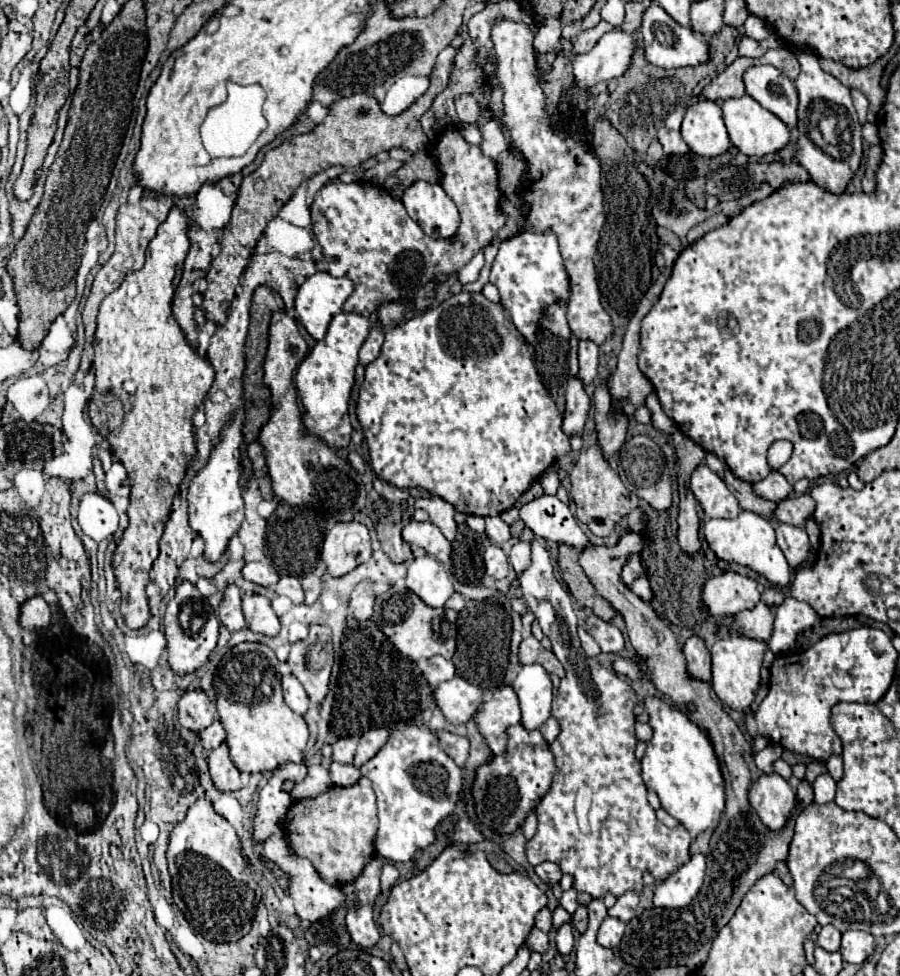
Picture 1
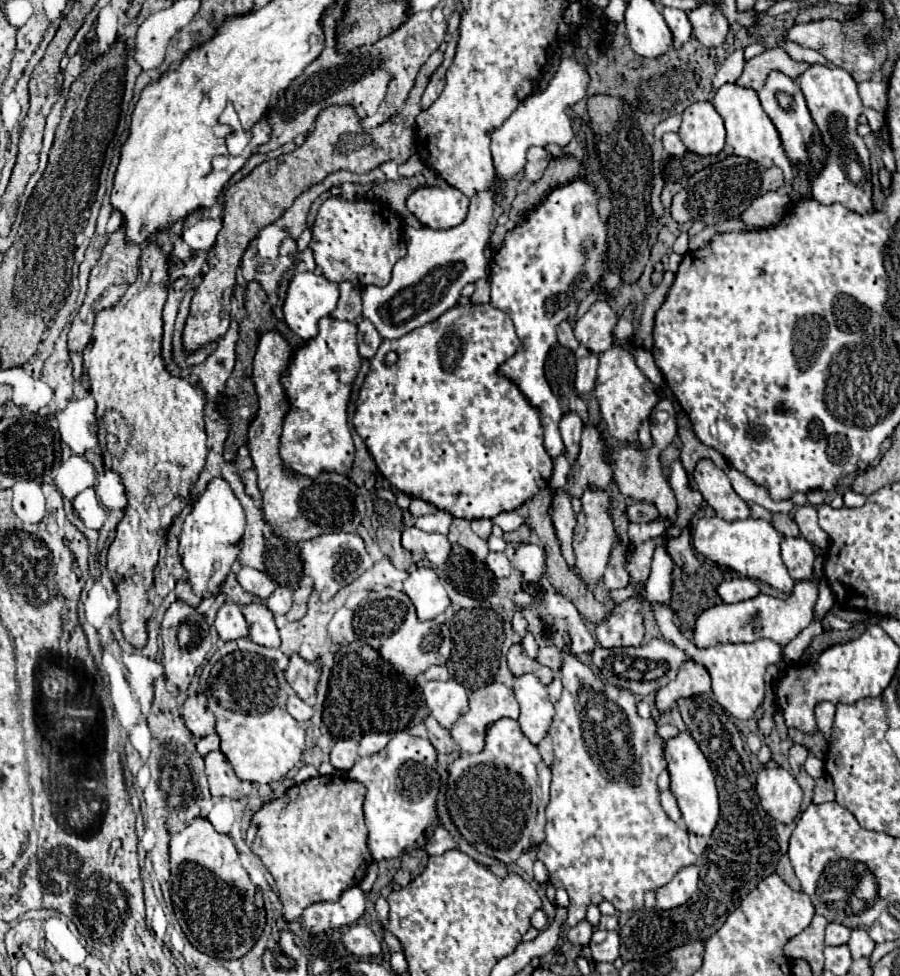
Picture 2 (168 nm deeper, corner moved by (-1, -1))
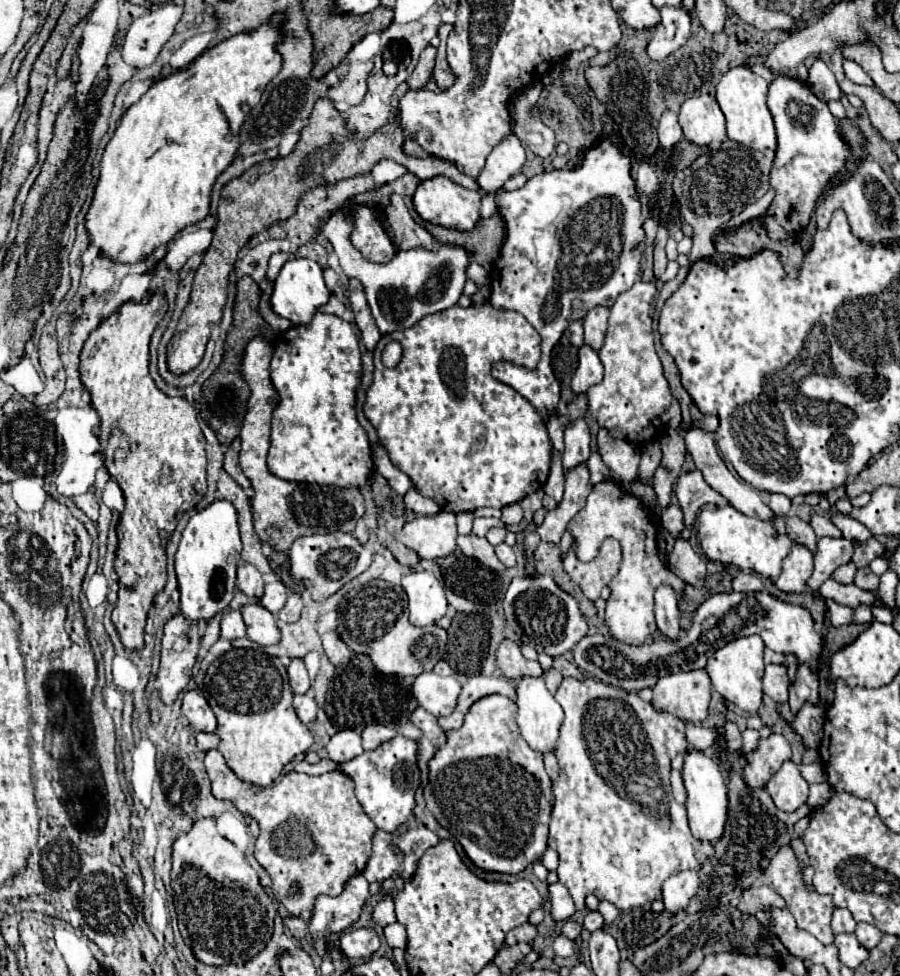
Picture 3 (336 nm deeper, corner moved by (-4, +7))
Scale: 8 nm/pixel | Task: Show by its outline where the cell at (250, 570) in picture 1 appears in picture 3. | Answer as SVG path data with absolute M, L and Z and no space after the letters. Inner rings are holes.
M240 562L238 564L236 586L244 594L254 596L254 598L262 598L262 594L264 594L264 580L262 580L260 570L256 566L252 566L252 564L246 564L246 562Z

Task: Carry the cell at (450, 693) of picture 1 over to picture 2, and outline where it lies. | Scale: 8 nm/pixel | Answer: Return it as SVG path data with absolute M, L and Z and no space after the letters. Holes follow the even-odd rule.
M427 682L423 688L423 700L431 712L431 716L443 726L451 728L459 716L463 716L469 708L467 690L455 682Z

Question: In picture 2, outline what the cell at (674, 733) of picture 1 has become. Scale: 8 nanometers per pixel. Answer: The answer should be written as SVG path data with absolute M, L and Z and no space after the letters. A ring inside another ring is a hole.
M681 732L679 736L667 740L665 758L667 758L669 776L671 776L671 790L679 802L679 810L685 818L687 830L691 834L709 838L719 818L719 796L717 796L715 776L711 772L707 758L703 756L703 752L699 750L697 742L691 738L689 732Z

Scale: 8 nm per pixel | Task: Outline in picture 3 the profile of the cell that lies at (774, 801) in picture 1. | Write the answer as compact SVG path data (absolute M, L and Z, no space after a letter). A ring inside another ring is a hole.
M790 760L772 774L772 778L766 782L766 790L772 796L774 804L784 812L794 812L808 798L808 782Z

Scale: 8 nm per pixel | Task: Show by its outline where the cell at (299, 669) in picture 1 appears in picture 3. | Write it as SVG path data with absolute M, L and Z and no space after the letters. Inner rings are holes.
M294 658L288 666L288 678L290 678L290 686L296 694L304 694L310 688L310 678L308 678L308 670L304 666L302 658Z

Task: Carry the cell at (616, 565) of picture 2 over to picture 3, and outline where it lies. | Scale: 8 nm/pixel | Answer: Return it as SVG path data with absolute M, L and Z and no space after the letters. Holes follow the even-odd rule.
M606 480L592 488L584 508L574 516L574 520L568 526L572 530L572 536L578 540L578 558L583 562L594 559L602 542L608 538L616 538L622 546L624 562L620 564L618 574L612 578L610 588L612 596L606 604L606 626L612 638L630 642L630 644L644 644L646 638L650 638L656 632L654 622L654 590L666 582L674 586L676 592L684 590L684 582L668 570L668 566L660 560L658 548L656 548L656 536L660 530L660 520L654 516L640 498L626 494L620 490L618 484Z

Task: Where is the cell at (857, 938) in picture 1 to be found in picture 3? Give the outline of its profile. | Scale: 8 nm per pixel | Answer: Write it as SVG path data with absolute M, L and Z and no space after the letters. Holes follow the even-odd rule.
M860 922L858 926L856 926L856 938L858 938L858 942L864 946L864 948L874 948L878 942L880 942L880 938L882 938L882 932L876 928L876 926L870 926L870 924L866 924L866 922Z

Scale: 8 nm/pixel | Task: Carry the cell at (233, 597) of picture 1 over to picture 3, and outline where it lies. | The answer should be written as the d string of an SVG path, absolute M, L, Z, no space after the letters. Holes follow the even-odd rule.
M226 610L222 614L220 628L222 628L222 638L226 638L226 640L234 640L234 638L246 636L246 624L242 620L242 612L240 610Z

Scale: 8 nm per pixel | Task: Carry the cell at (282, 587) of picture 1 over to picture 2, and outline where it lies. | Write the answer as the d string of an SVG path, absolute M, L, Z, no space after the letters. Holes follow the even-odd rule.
M277 586L275 592L267 598L267 608L269 608L275 616L279 616L279 614L287 614L289 608L291 608L291 602L293 602L291 594L293 594L293 592L291 592L289 588Z

